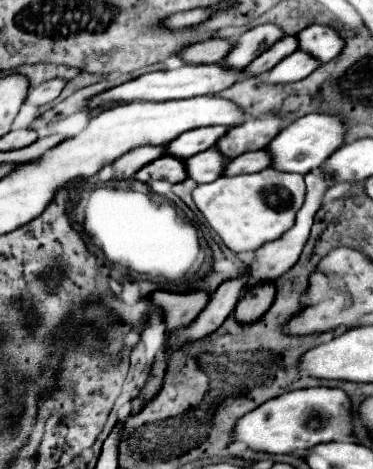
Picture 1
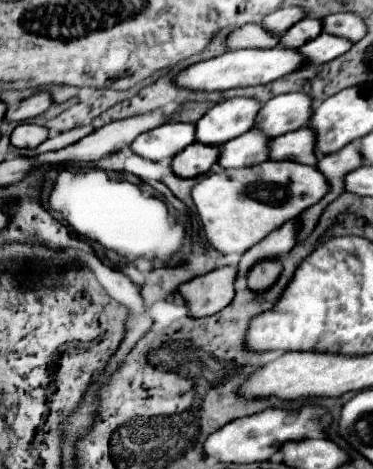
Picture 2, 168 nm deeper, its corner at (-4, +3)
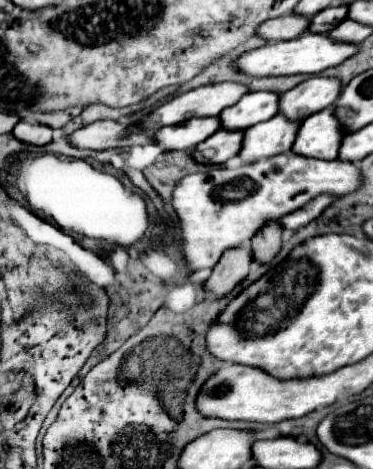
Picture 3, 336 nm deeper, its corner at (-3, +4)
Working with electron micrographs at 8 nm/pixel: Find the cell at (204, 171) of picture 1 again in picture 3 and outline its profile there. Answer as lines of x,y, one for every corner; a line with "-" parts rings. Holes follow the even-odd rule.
275,114
273,118
259,122
243,132
243,144
237,156
241,158
243,164
251,164
261,158
289,152
295,142
297,130
299,124
287,122
287,118

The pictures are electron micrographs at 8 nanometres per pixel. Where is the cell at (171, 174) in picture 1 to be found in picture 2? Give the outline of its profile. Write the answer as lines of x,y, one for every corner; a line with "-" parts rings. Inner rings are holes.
192,143
174,157
172,169
180,177
198,177
216,165
216,155
220,155
220,147
204,147
204,143

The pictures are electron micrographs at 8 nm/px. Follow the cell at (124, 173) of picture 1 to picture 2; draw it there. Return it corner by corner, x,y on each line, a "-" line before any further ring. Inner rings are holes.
166,123
144,135
138,135
130,149
146,159
162,161
166,157
174,157
178,151
186,149
196,141
196,125
192,123

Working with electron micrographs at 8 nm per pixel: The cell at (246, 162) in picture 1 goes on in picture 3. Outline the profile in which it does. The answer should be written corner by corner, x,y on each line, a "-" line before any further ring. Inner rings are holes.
327,108
309,116
299,126
291,152
309,158
335,160
341,138
343,138
343,130
337,118
333,116
333,108

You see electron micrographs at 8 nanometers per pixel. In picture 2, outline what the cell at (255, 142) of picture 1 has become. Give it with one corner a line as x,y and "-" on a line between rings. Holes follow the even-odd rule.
284,93
276,95
268,103
262,105
258,117
256,117
256,127
262,129
268,137
272,135
284,135
296,129
302,129
310,123
314,111
314,101
310,95
304,93

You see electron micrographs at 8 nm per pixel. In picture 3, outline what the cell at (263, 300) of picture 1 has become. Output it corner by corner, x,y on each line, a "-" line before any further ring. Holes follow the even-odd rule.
267,224
255,238
253,244
253,260
259,264
269,264
281,250
281,226
279,224

